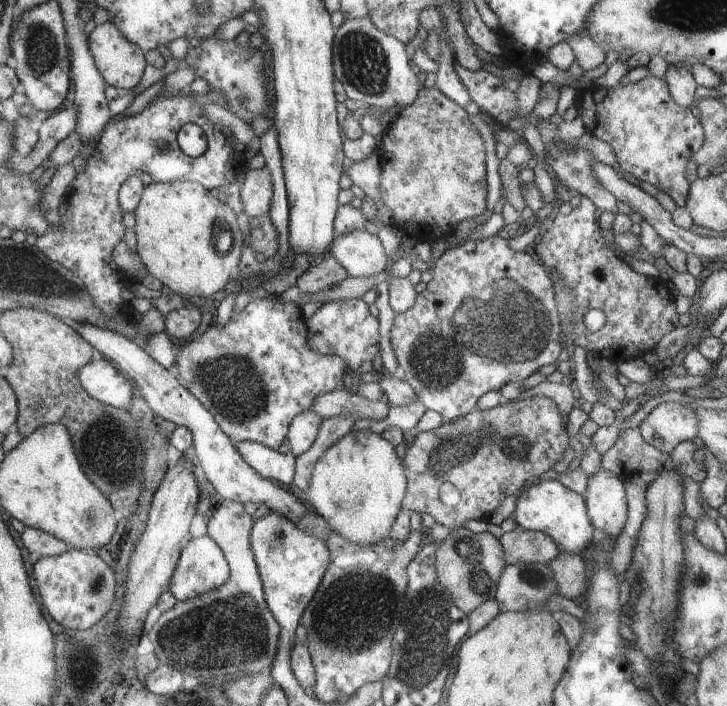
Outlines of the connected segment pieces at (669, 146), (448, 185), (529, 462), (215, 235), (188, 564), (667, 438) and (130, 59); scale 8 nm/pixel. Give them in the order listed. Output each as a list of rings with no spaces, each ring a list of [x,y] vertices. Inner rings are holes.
[[[648,75],[640,82],[623,84],[618,82],[613,88],[592,86],[582,89],[575,100],[578,115],[582,118],[586,131],[593,137],[606,142],[616,153],[616,158],[624,173],[628,173],[640,182],[650,183],[658,190],[666,193],[677,207],[685,207],[688,203],[689,184],[686,180],[686,167],[696,152],[700,151],[705,140],[704,126],[692,114],[691,110],[681,108],[673,100],[672,92],[666,81]]]
[[[422,86],[416,101],[398,112],[379,138],[383,146],[380,157],[384,167],[379,189],[382,204],[390,210],[392,224],[404,236],[416,235],[418,239],[434,244],[453,232],[459,223],[481,216],[487,210],[484,142],[476,126],[468,120],[466,110],[440,90]]]
[[[534,396],[527,400],[503,401],[491,410],[475,409],[461,418],[448,421],[432,431],[420,432],[409,446],[402,460],[408,480],[402,509],[418,515],[428,514],[437,524],[457,530],[470,520],[498,516],[498,508],[506,498],[521,492],[527,481],[538,480],[546,472],[554,472],[560,460],[570,456],[574,435],[562,422],[556,402],[547,397]]]
[[[195,181],[153,183],[143,188],[140,203],[134,212],[136,226],[132,229],[137,237],[135,252],[142,258],[147,272],[159,280],[172,294],[183,296],[210,296],[224,289],[232,270],[240,263],[244,240],[232,208],[214,198],[204,185]]]
[[[208,534],[202,537],[192,536],[183,549],[181,561],[171,580],[170,592],[176,601],[186,601],[201,596],[210,590],[222,587],[229,580],[229,562],[216,541]]]
[[[664,402],[642,420],[639,432],[648,444],[670,454],[678,444],[697,436],[698,424],[692,405]]]
[[[111,21],[98,24],[90,32],[89,49],[96,60],[98,68],[100,68],[102,76],[105,78],[105,82],[119,90],[121,94],[134,89],[134,86],[140,82],[142,72],[146,68],[146,60],[142,56],[143,51],[132,41],[129,41],[125,34]]]

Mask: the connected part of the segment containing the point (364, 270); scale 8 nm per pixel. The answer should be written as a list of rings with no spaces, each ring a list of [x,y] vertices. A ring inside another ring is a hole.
[[[365,229],[335,238],[332,257],[336,258],[350,277],[370,279],[389,268],[380,238]]]

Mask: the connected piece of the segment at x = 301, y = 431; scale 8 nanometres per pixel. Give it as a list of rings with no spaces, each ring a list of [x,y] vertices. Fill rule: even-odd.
[[[313,411],[302,412],[293,419],[293,423],[289,425],[289,439],[286,444],[294,457],[301,456],[313,447],[321,423],[322,418]]]

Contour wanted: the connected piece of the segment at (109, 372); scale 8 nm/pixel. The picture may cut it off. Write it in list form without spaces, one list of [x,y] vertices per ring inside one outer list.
[[[91,360],[77,371],[85,392],[101,404],[127,411],[132,406],[132,386],[108,360]]]

